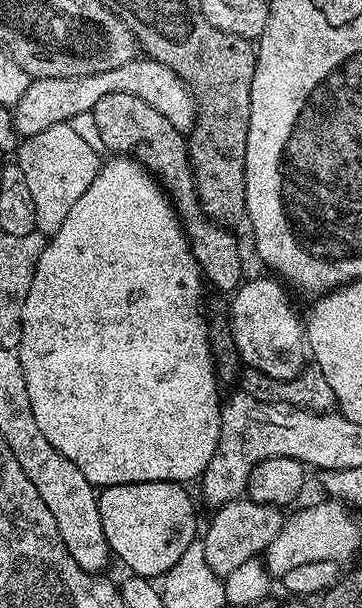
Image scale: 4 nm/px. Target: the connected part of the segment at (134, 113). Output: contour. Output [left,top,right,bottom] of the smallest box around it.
[93,93,245,295]

